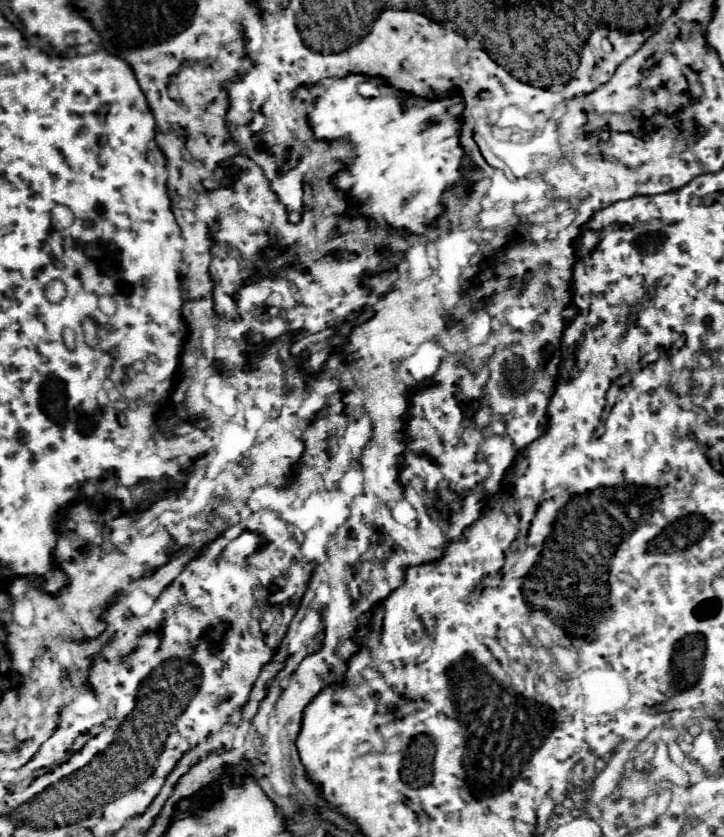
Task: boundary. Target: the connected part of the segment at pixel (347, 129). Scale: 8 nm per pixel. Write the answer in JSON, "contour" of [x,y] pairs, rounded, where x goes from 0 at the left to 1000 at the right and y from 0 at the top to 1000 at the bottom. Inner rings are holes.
{"contour":[[[477,85],[471,92],[457,97],[443,97],[441,111],[430,118],[424,130],[424,149],[432,157],[435,166],[443,168],[482,168],[488,173],[488,192],[465,204],[457,211],[457,219],[474,221],[485,226],[485,233],[501,233],[503,245],[497,254],[510,260],[510,271],[521,271],[523,266],[535,266],[540,274],[554,274],[557,281],[584,281],[606,257],[612,257],[615,245],[609,243],[609,233],[642,216],[642,178],[634,173],[637,157],[637,135],[642,130],[642,118],[634,109],[623,111],[615,118],[604,118],[586,128],[557,128],[551,118],[543,116],[515,116],[504,118],[496,114],[493,102],[504,94],[504,90]]]}

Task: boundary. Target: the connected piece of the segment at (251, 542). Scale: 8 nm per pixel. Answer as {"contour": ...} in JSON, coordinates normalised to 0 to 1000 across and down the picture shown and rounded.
{"contour":[[[336,634],[327,644],[316,646],[305,668],[308,670],[341,670],[352,661],[352,656],[366,649],[369,644],[363,639],[349,637],[349,634]]]}

